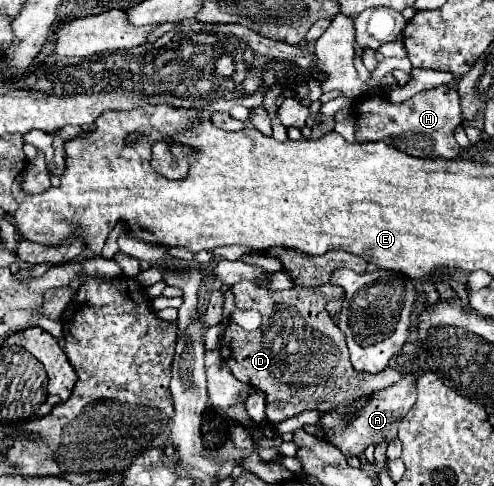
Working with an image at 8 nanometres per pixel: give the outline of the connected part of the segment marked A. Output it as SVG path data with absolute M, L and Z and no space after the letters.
M410 374L388 388L372 392L370 396L366 396L366 400L356 400L354 404L344 404L342 408L324 412L316 428L324 434L324 440L336 446L346 458L360 456L370 444L378 446L382 442L392 442L396 438L398 424L410 412L414 400L416 400L416 378L414 374Z

